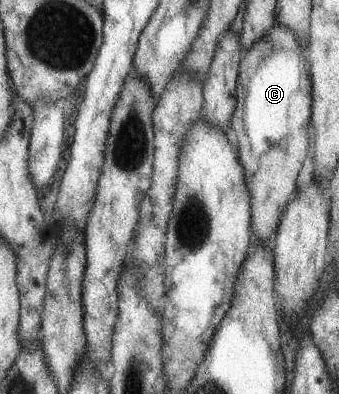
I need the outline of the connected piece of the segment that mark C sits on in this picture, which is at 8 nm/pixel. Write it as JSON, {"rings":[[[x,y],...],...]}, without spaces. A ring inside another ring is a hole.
{"rings":[[[276,22],[242,54],[239,63],[230,133],[249,193],[250,229],[258,244],[266,244],[272,232],[275,233],[286,204],[296,192],[294,180],[308,153],[306,129],[310,119],[311,84],[305,68],[305,51],[295,35]]]}

